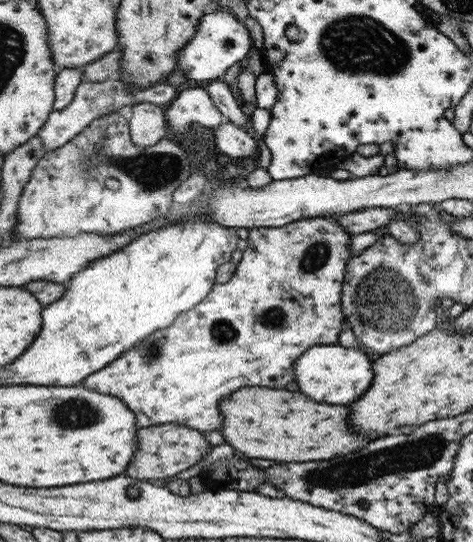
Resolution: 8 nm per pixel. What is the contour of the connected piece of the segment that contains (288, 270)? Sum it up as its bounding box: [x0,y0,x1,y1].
[81,215,351,432]

